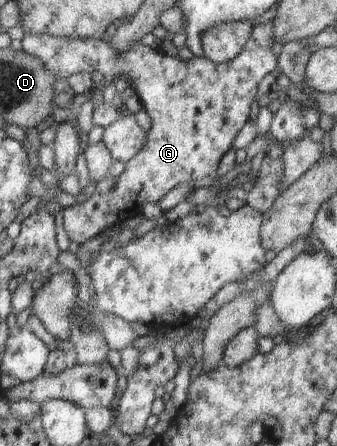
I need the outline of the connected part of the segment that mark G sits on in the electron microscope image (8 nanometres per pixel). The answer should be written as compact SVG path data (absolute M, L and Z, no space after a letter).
M272 21L255 26L250 30L246 43L237 56L221 64L215 64L205 56L194 57L187 62L179 58L169 58L164 52L156 51L149 45L143 45L137 41L125 52L118 51L109 39L94 38L67 38L55 35L25 35L21 40L22 48L26 53L39 57L51 74L64 80L69 80L80 72L99 72L104 76L104 83L111 82L115 78L125 79L135 89L139 96L143 110L151 118L151 126L147 131L146 146L128 163L120 174L116 185L106 193L93 194L89 199L79 198L66 211L66 226L69 239L83 244L91 238L95 238L107 230L107 228L119 226L121 220L133 218L142 214L143 205L147 202L157 202L163 198L173 186L179 182L199 180L205 176L217 179L216 170L219 160L229 148L241 127L248 121L249 105L255 98L257 83L269 74L276 66L276 58L269 50L272 40Z

